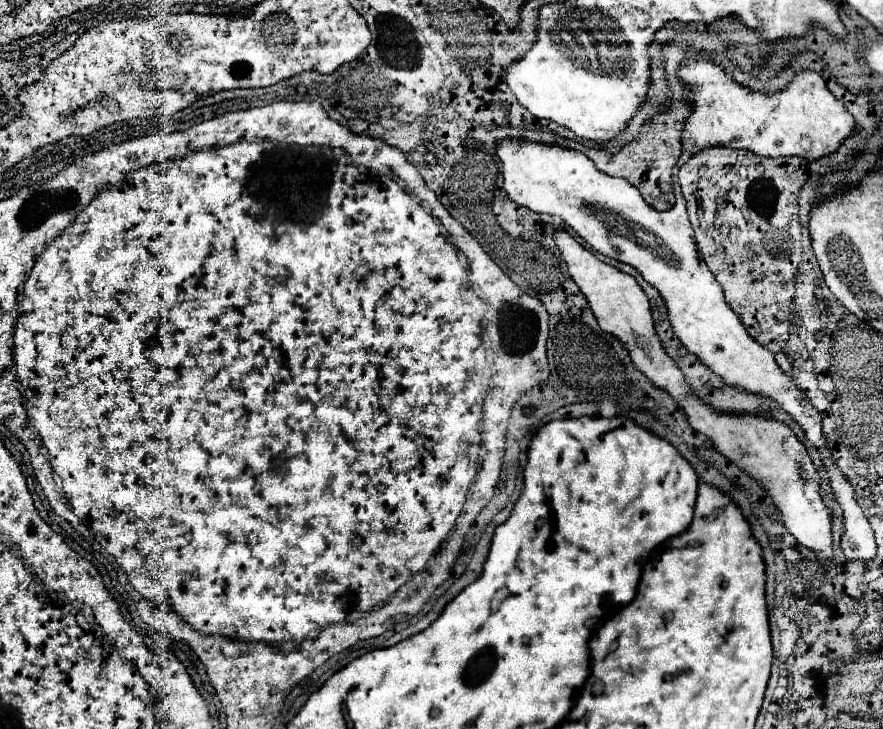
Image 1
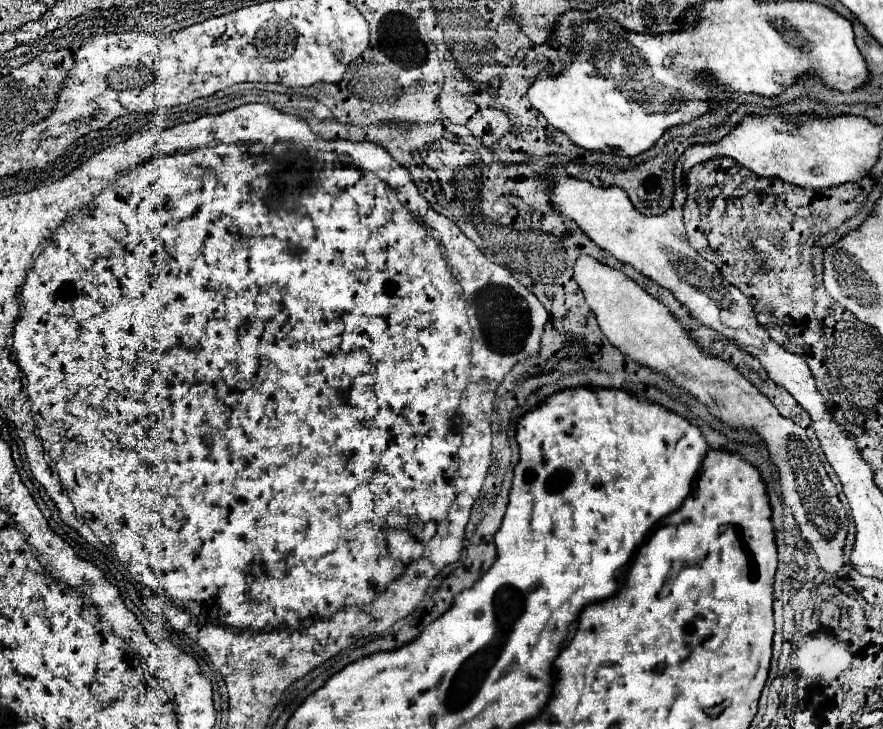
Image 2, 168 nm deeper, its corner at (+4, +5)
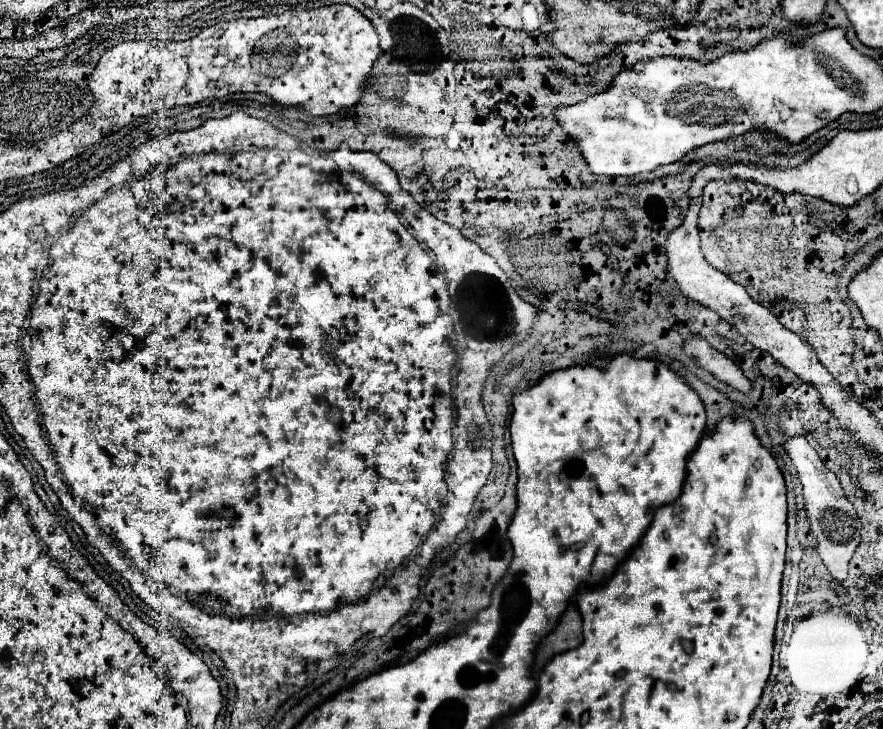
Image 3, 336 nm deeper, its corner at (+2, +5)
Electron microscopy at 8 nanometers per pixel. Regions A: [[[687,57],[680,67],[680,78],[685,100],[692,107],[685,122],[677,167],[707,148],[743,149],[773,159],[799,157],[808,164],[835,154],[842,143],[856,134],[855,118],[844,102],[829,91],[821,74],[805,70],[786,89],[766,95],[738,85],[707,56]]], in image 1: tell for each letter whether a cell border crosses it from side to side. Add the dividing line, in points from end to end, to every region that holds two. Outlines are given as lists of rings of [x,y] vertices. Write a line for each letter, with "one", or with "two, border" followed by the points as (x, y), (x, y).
A: one

